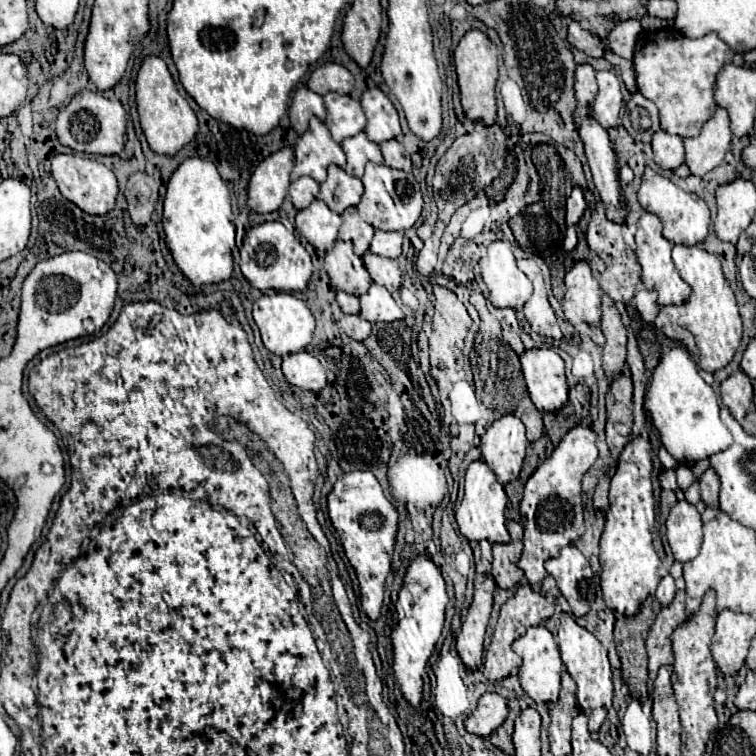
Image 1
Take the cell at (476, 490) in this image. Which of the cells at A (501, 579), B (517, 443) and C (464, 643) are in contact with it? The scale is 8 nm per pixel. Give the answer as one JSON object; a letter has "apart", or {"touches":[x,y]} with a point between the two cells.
{"A":{"touches":[501,543]},"B":{"touches":[492,472]},"C":{"touches":[481,540]}}

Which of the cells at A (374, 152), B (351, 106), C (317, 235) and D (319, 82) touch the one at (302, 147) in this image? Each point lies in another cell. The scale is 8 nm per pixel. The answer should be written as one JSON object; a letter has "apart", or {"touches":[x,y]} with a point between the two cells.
{"A":{"touches":[344,154]},"B":{"touches":[330,133]},"C":"apart","D":"apart"}

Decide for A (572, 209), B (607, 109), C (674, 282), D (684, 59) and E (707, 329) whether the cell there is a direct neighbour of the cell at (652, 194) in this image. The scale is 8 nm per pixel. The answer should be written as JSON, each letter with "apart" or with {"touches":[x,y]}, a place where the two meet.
{"A":"apart","B":"apart","C":{"touches":[661,226]},"D":"apart","E":{"touches":[687,244]}}

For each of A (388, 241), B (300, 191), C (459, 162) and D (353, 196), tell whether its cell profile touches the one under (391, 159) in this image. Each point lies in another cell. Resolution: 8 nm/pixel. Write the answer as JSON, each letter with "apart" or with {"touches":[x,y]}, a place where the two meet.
{"A":"apart","B":"apart","C":"apart","D":"apart"}

